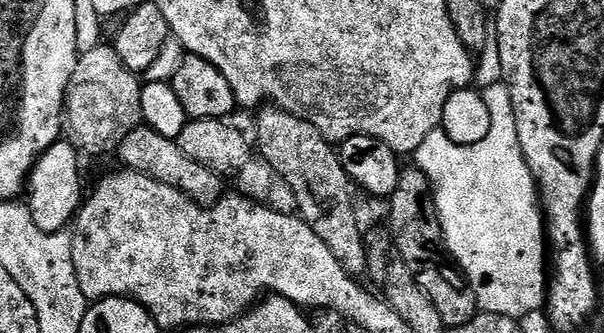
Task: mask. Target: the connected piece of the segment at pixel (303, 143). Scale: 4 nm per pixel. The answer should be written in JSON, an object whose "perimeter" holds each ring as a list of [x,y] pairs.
{"perimeter":[[[271,103],[265,104],[255,117],[255,148],[259,156],[270,163],[270,167],[294,191],[298,216],[310,226],[314,235],[318,235],[318,239],[322,239],[322,243],[326,243],[326,247],[330,247],[330,251],[334,251],[334,259],[342,263],[347,273],[367,274],[364,233],[356,218],[356,209],[352,206],[354,186],[342,167],[337,146],[324,137],[314,123],[298,115],[290,115],[290,111]]]}

